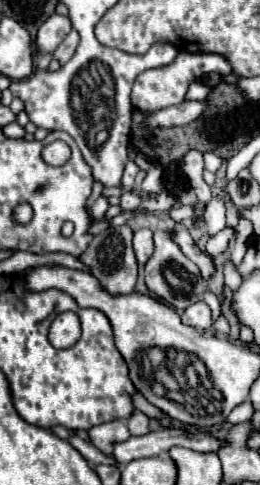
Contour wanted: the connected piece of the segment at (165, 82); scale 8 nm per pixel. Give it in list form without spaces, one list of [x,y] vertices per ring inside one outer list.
[[[180,52],[176,56],[176,60],[168,66],[160,66],[160,68],[150,68],[146,72],[142,72],[132,88],[132,104],[140,106],[144,110],[160,110],[160,108],[168,108],[174,104],[180,104],[186,98],[188,86],[192,82],[200,82],[206,74],[226,74],[230,72],[230,64],[226,62],[226,58],[222,58],[220,54],[190,54],[190,52]]]

